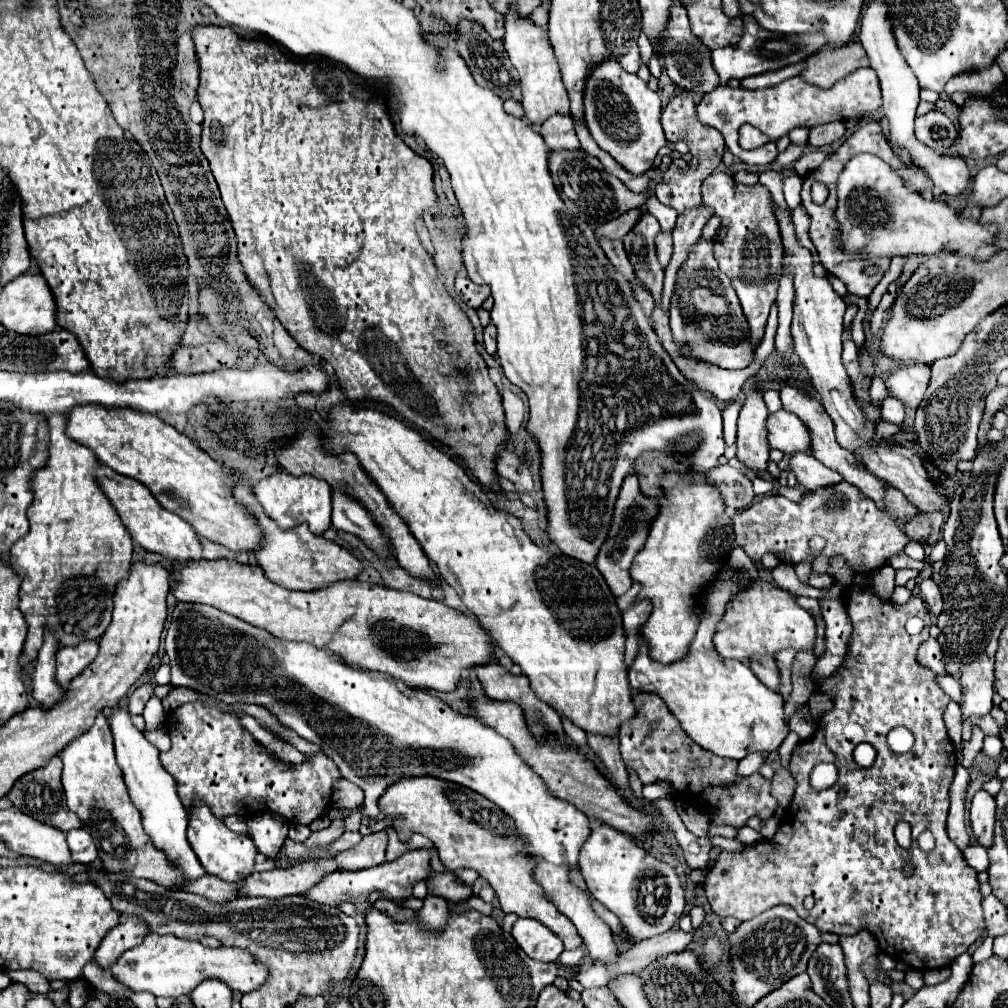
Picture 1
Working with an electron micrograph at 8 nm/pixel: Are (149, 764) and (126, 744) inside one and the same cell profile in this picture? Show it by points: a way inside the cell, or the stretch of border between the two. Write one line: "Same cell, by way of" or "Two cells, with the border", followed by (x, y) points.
Same cell, by way of (135, 758)

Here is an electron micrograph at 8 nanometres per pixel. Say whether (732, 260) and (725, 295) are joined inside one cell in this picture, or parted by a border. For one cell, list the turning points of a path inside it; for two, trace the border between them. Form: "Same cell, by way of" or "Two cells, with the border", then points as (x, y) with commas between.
Two cells, with the border (725, 277), (730, 279), (730, 283), (735, 289), (743, 309), (743, 314), (747, 319), (749, 325), (748, 339), (753, 350)

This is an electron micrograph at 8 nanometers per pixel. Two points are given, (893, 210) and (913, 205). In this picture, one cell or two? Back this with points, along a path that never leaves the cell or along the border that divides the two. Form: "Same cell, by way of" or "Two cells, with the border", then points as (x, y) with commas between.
Same cell, by way of (903, 210)

